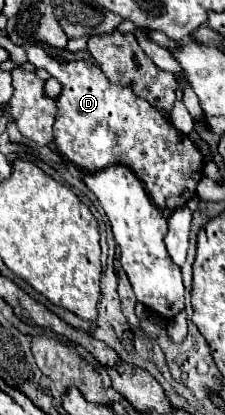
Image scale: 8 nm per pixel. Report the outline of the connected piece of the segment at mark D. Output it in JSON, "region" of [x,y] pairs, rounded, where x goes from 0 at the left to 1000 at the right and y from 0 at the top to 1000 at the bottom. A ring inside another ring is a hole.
{"region":[[[111,111],[120,145],[156,164],[209,169],[236,188],[253,188],[280,207],[262,236],[244,241],[253,284],[236,299],[236,337],[253,361],[307,381],[324,395],[369,405],[378,414],[440,414],[493,395],[547,395],[600,414],[600,424],[636,439],[662,463],[680,492],[698,501],[787,506],[831,496],[831,487],[876,467],[876,443],[902,429],[902,371],[867,352],[836,325],[804,323],[760,289],[742,289],[698,260],[680,260],[653,241],[591,227],[591,217],[547,212],[529,202],[493,202],[467,178],[449,178],[440,159],[413,149],[342,145],[342,149],[253,149],[173,111]]]}

